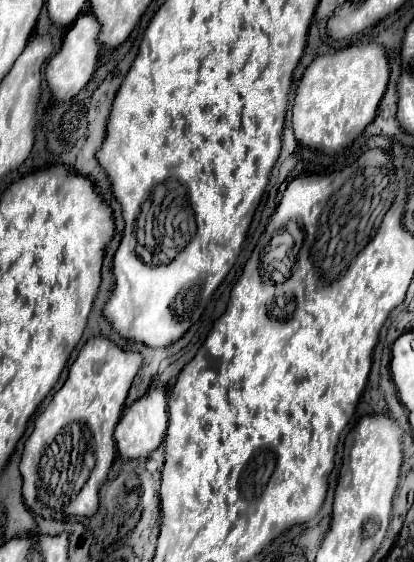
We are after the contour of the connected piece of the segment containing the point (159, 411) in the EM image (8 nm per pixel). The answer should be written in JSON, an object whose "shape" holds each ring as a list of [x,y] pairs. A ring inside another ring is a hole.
{"shape":[[[151,387],[141,399],[137,399],[131,407],[123,411],[123,417],[115,427],[117,451],[125,459],[147,457],[161,445],[165,431],[167,431],[167,391],[163,387]]]}

